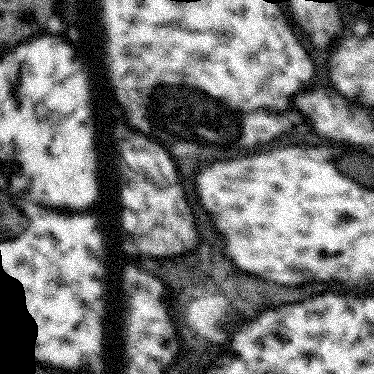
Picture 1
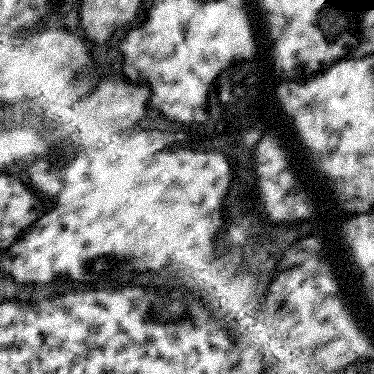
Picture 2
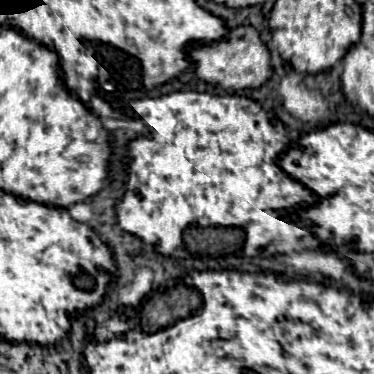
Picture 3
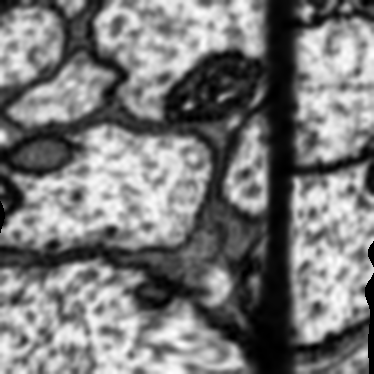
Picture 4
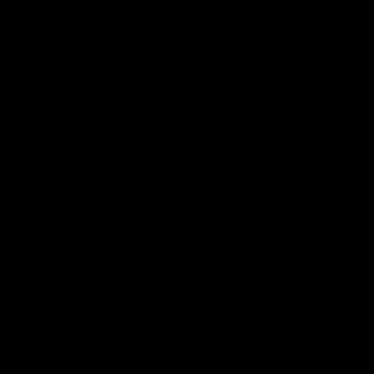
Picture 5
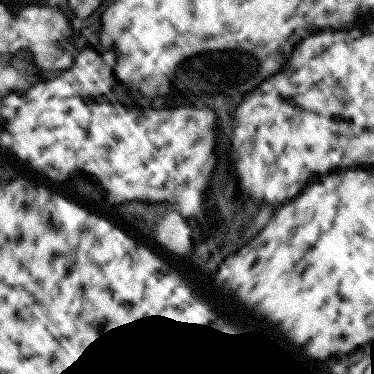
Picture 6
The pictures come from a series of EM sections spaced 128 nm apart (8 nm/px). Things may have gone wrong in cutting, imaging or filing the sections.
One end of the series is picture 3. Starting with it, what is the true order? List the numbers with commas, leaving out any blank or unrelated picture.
3, 6, 2, 4, 1

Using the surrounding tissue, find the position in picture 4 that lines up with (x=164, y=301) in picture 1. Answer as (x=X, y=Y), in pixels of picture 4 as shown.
(x=234, y=271)

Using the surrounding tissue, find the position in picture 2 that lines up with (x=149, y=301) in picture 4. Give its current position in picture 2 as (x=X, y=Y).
(x=152, y=321)

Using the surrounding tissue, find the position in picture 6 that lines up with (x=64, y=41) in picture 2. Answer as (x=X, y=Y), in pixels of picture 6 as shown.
(x=46, y=17)

